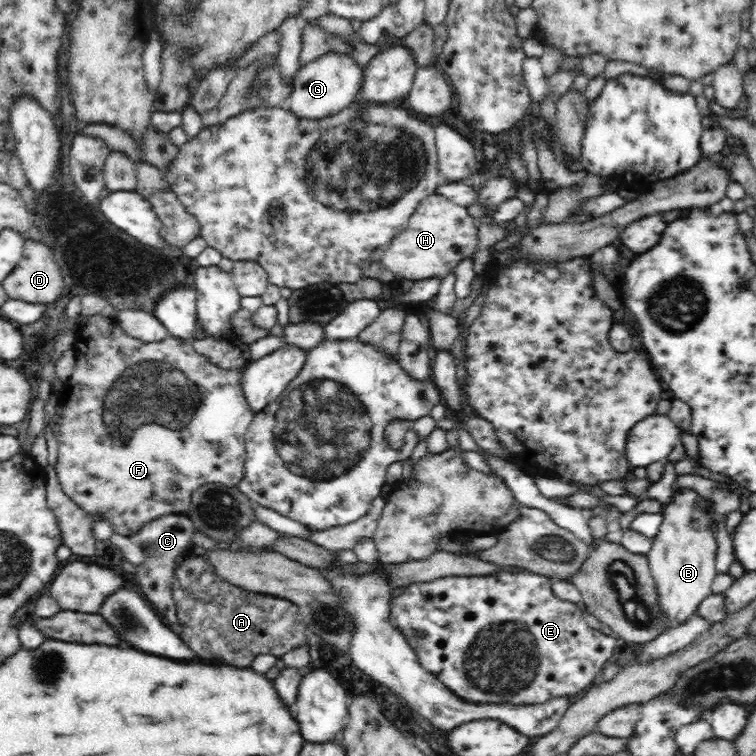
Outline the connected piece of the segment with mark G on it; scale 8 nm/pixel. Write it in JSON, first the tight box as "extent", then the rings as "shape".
{"extent":[286,52,364,119],"shape":[[[336,52],[324,54],[315,61],[306,62],[298,70],[286,106],[298,118],[316,119],[338,114],[355,101],[359,101],[363,72],[364,67],[356,63],[352,54]]]}

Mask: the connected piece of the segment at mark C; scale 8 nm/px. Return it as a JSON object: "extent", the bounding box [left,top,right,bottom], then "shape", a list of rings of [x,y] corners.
{"extent":[130,514,195,624],"shape":[[[168,514],[144,524],[136,532],[136,538],[138,538],[136,541],[144,552],[144,560],[135,566],[135,572],[130,576],[136,576],[137,589],[144,593],[144,598],[152,602],[152,606],[156,607],[156,613],[160,614],[168,624],[177,622],[173,580],[180,559],[191,548],[190,536],[195,529],[195,524],[185,514]]]}

